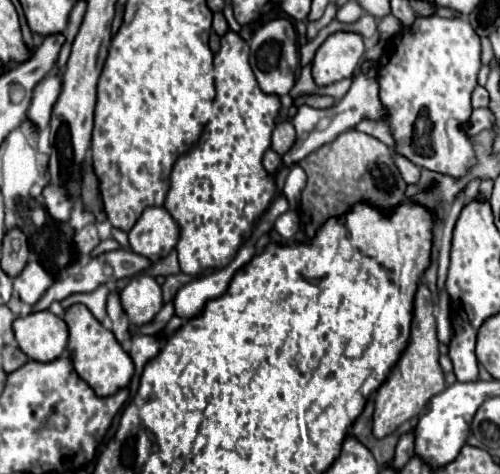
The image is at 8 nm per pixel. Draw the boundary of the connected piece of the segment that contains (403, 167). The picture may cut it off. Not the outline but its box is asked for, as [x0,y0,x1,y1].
[391,150,419,184]

